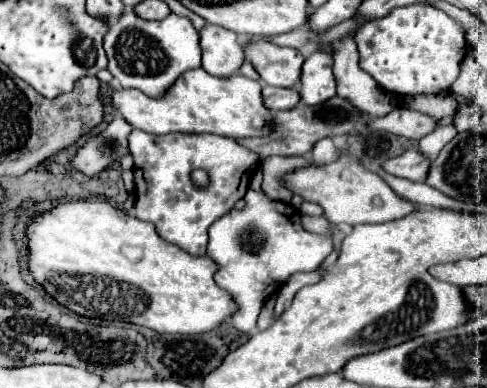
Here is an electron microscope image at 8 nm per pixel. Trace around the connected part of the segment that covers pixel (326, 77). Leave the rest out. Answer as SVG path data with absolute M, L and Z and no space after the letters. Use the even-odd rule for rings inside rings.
M313 52L301 72L301 104L317 106L335 96L335 76L333 76L333 58L325 52Z

